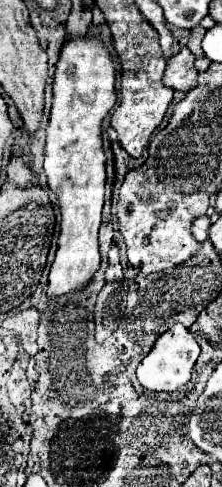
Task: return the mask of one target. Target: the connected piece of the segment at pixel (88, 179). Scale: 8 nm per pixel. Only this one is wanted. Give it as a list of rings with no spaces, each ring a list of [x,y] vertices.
[[[87,34],[65,42],[55,68],[53,108],[45,144],[45,174],[49,190],[59,200],[61,226],[55,260],[49,270],[49,302],[57,302],[61,296],[81,292],[101,266],[97,232],[101,224],[107,180],[101,122],[117,100],[115,66],[109,52],[97,38],[91,38]]]

